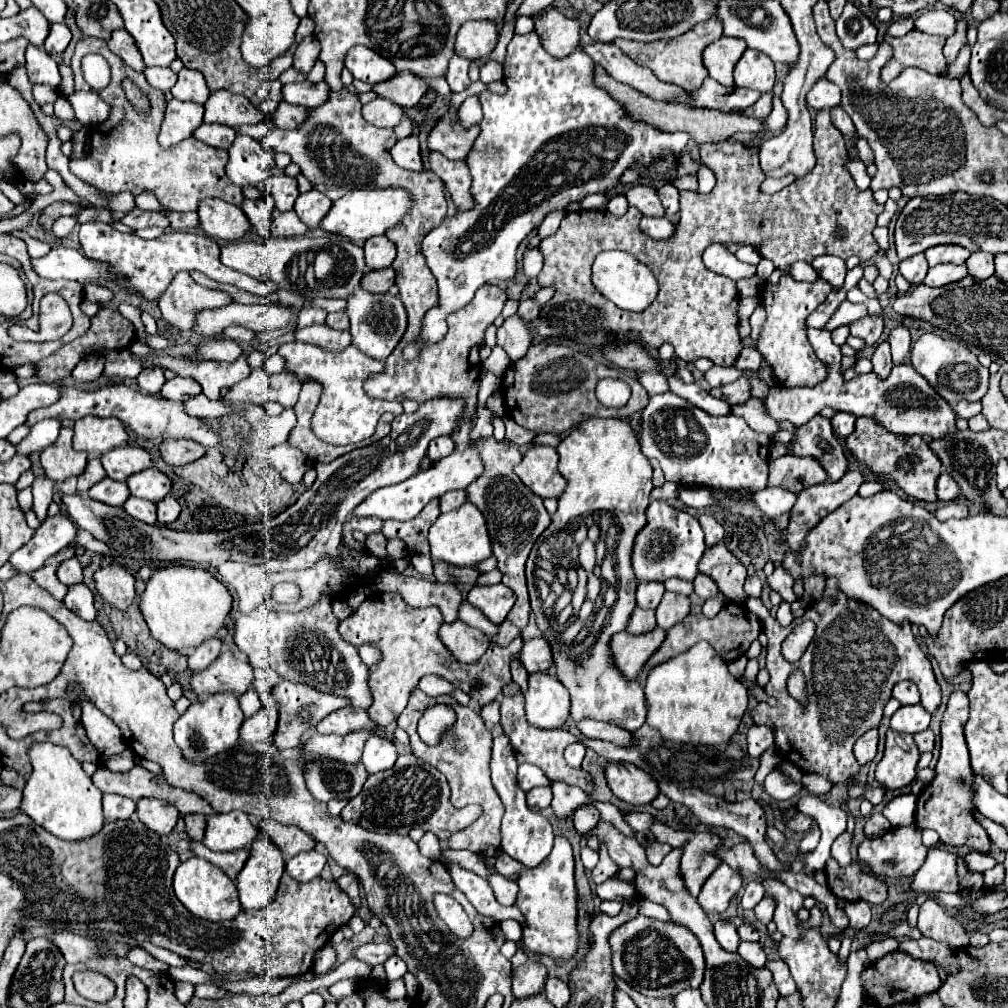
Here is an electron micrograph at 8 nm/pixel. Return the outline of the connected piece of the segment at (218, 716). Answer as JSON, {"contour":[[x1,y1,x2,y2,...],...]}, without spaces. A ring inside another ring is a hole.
{"contour":[[211,694,187,708,187,712,175,722,175,742,181,748,181,754,189,762,205,762,207,758,231,750,237,746,239,728,245,716,239,708,237,696,233,694]]}

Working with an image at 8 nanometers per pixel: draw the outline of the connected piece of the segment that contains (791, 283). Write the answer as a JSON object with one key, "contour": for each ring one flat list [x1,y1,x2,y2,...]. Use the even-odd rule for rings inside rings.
{"contour":[[785,274,781,276,779,284,767,286,767,282,765,282,763,288,759,290,759,298,761,298,761,304,765,306,767,320,759,334,761,338,757,342,757,350,767,358,769,366,773,368,777,386,785,386,785,388,817,386,819,382,823,382,827,378,827,368,815,356,813,346,809,344,805,318,813,310,817,310,819,304,825,302,829,292,831,292,831,286,825,280,817,280,817,282,809,284,809,282,797,282]]}

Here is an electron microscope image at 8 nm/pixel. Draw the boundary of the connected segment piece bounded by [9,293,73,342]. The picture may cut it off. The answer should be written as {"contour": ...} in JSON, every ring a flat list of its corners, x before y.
{"contour":[[49,293,41,298,39,310,39,330,31,330,21,323,15,323,9,328,9,336,13,340,27,342,47,342,59,340,71,328,73,318,67,302,58,293]]}

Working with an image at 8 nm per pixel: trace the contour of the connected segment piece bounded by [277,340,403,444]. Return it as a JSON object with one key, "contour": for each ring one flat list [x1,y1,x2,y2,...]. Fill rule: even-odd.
{"contour":[[299,340,285,342,277,350,287,360,287,370,293,370,299,378,317,378,323,384,321,399,311,419,312,429,316,436,329,444,355,444,367,438,367,432,375,430,375,424,381,414,393,412,401,414,403,408,399,402,381,402,373,400,363,390,363,380,383,370,383,362,373,360,361,354,355,346,349,346,341,354,329,354,313,344,305,344]]}

